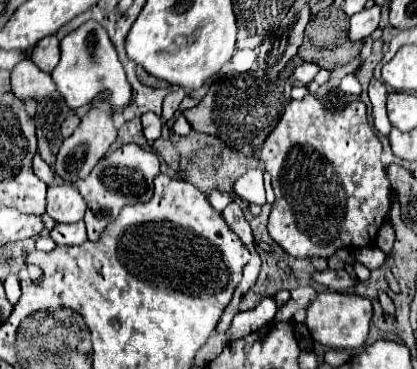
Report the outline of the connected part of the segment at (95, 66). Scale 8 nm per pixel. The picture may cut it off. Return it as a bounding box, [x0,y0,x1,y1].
[52,21,132,111]

